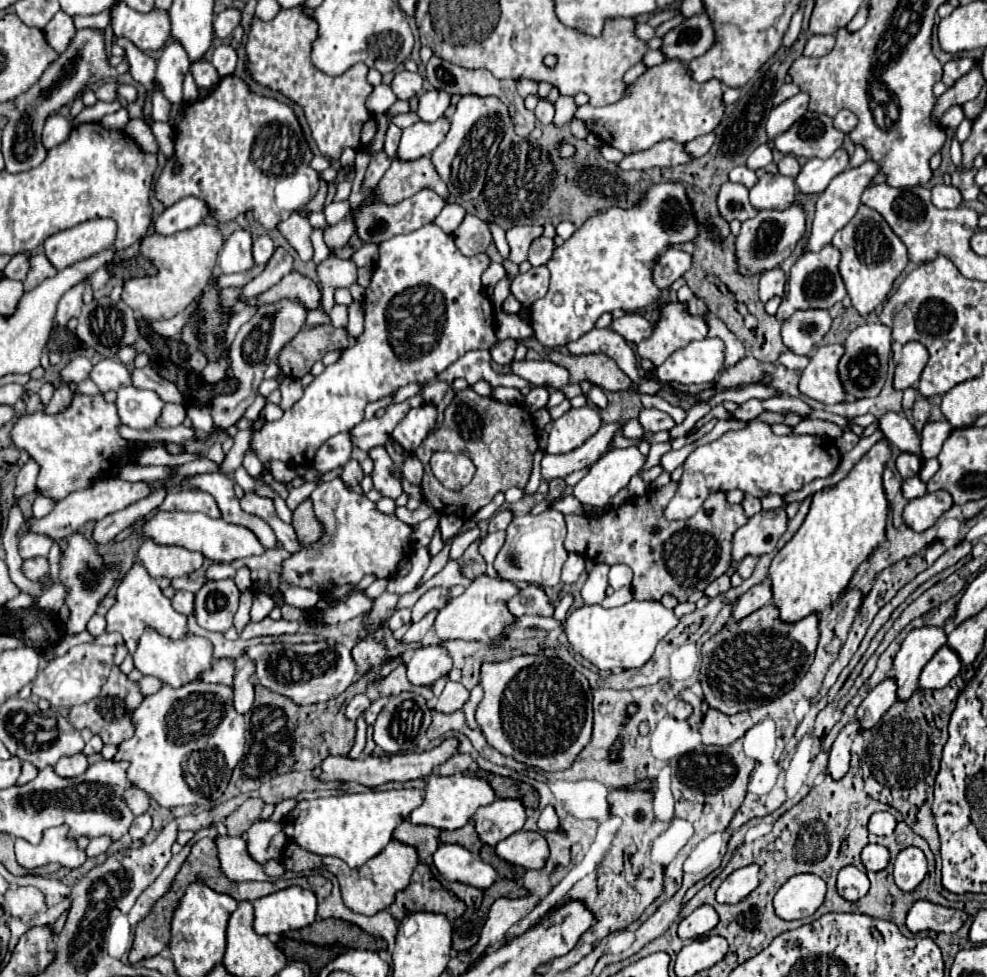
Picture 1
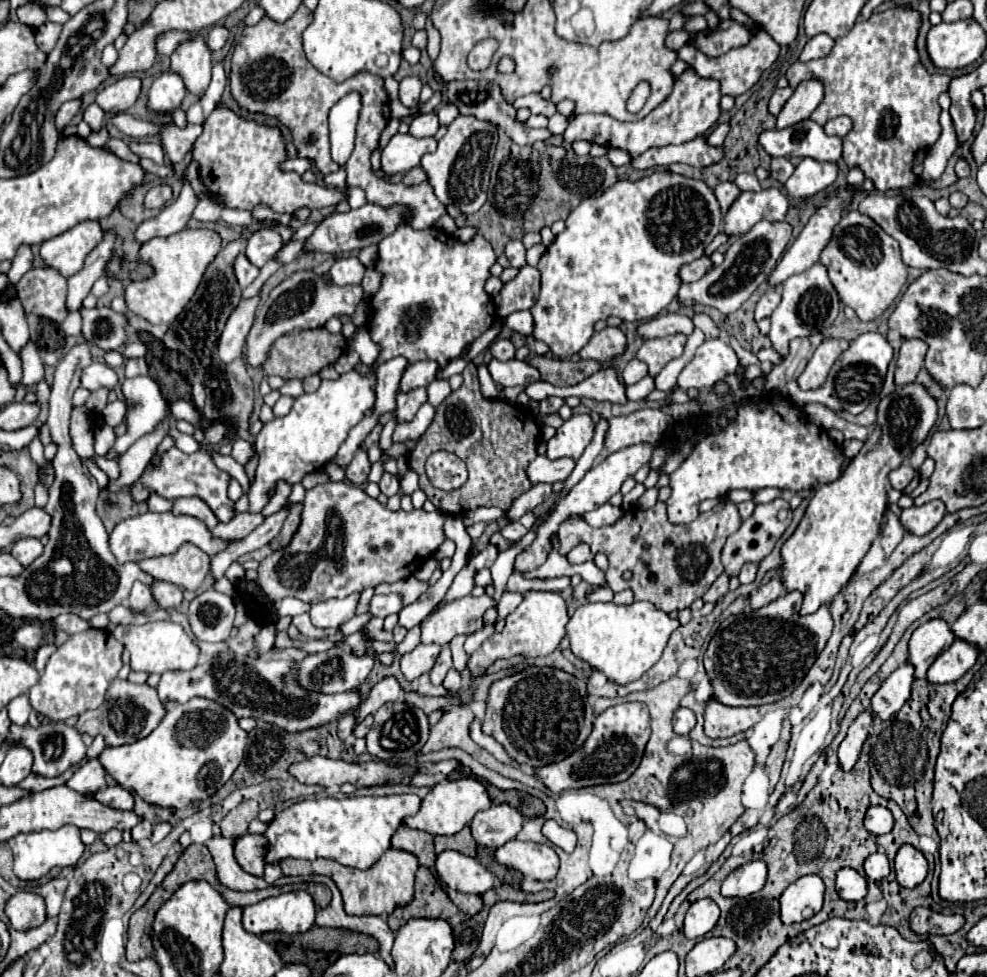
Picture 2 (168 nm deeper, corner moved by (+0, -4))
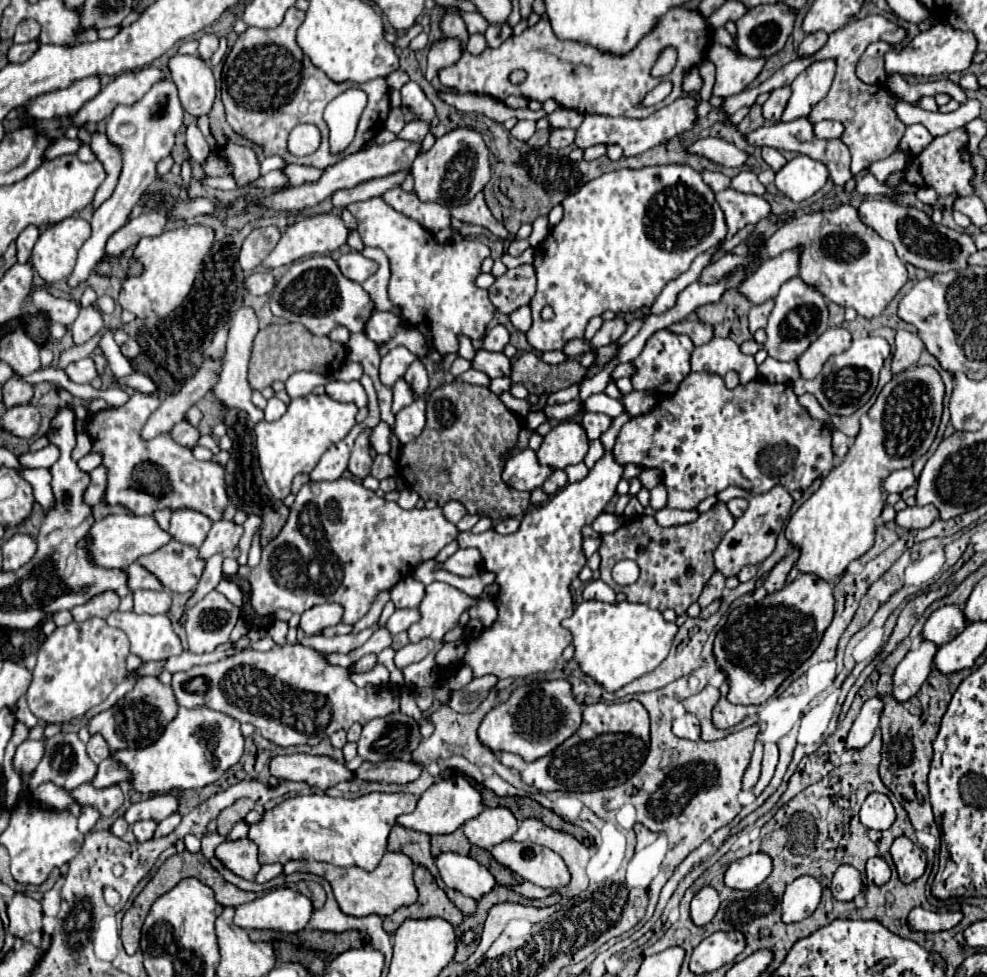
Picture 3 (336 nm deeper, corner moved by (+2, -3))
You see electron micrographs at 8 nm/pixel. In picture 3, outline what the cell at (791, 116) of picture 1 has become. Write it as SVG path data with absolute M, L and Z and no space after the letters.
M815 60L791 84L791 98L783 112L783 122L807 116L813 106L825 98L835 76L835 60Z

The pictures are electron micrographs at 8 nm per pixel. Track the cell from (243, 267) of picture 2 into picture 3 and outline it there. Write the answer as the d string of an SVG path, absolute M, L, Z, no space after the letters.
M267 270L267 272L257 272L257 274L251 274L247 278L247 288L251 294L255 296L265 296L265 294L271 294L273 288L275 288L275 276Z

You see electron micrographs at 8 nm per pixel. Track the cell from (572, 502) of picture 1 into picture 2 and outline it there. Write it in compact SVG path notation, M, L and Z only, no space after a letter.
M605 503L605 505L601 505L601 507L597 507L597 509L589 511L589 513L585 513L583 519L585 519L591 527L605 527L605 525L615 523L621 515L623 515L621 509Z

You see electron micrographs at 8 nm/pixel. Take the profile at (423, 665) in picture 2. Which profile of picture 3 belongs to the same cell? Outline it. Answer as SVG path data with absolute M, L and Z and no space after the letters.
M423 638L417 644L407 644L407 646L403 646L401 650L395 652L395 666L403 668L403 666L409 666L413 662L419 662L429 652L433 652L433 648L435 648L435 642L431 638Z

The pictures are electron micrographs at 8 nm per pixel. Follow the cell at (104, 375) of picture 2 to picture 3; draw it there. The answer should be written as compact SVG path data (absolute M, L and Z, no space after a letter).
M83 358L79 362L69 364L65 372L67 372L69 380L75 384L89 384L97 376L97 370L95 370L95 364L91 358Z

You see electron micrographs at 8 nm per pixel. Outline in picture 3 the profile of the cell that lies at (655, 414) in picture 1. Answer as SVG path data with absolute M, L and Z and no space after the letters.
M585 412L581 418L581 426L587 432L589 440L597 440L611 424L611 418L605 414L593 414L593 412Z

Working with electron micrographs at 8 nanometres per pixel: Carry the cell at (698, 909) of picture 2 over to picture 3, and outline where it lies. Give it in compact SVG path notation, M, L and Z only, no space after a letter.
M713 886L701 888L691 902L691 918L697 926L705 926L719 910L719 894Z

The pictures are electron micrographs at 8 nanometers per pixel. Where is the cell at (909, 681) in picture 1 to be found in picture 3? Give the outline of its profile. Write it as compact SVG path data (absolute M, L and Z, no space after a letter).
M955 604L943 606L939 610L935 610L929 620L925 622L923 628L923 636L925 640L935 642L937 646L953 640L957 634L961 634L967 626L967 618L963 614L963 610Z

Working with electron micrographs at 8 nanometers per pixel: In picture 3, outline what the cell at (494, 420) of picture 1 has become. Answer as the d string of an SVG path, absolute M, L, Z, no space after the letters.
M451 382L433 390L427 398L427 424L423 432L403 446L403 452L397 458L397 472L403 476L407 488L415 490L423 500L435 500L439 506L445 506L449 500L461 502L469 514L481 514L491 520L519 518L529 508L529 492L513 490L501 482L503 454L517 444L521 430L519 418L495 396L487 386Z

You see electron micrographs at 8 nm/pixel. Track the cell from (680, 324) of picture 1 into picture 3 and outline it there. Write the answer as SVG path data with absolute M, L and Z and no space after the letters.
M667 328L665 330L657 330L643 346L641 354L633 360L635 366L635 374L631 376L633 388L635 390L653 390L657 392L657 396L673 396L679 388L679 384L683 382L683 378L691 372L691 352L693 352L695 344L691 342L689 336L685 334L673 334Z

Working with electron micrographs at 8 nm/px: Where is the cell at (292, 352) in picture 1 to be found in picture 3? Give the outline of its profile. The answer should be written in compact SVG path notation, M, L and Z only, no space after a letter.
M283 322L283 324L269 324L257 332L253 338L253 350L249 360L249 384L253 390L263 390L271 386L275 380L285 382L295 372L317 372L327 374L329 362L329 376L335 374L347 358L347 350L343 344L329 340L327 336L317 338L309 334L297 322Z

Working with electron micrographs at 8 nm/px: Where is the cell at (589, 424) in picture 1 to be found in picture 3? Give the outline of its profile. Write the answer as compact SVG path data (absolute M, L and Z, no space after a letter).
M567 420L555 426L537 450L537 460L549 468L565 468L569 464L583 462L589 448L585 430L581 424Z

